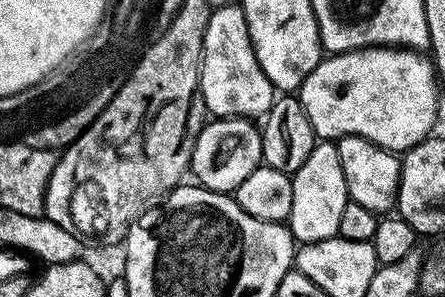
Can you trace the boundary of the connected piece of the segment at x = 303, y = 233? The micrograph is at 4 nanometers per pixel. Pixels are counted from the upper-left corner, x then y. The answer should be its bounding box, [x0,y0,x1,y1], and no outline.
[287,143,351,244]

